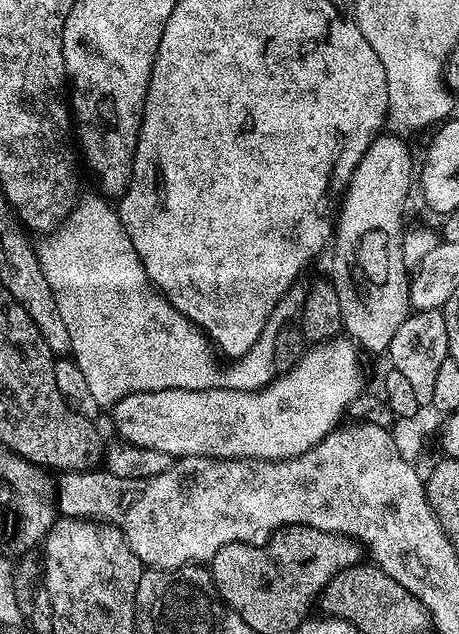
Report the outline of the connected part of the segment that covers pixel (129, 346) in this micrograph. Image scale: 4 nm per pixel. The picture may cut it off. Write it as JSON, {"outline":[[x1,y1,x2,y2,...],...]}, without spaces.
{"outline":[[80,198,75,206,67,213,64,219,53,231,55,239,48,241,39,251,39,264,45,274,51,288,55,290,57,297,57,309,61,313,61,321,65,321,65,325,69,325,69,337,71,338,71,348,73,350,73,358,75,364,81,369,81,373,85,373,85,382,89,385,89,391,93,393,93,397,99,403,100,408,111,409,120,399,129,397,133,393,141,393,142,391,160,391,161,389,173,389,171,383,179,384,181,389,205,389,206,387,221,387,232,382,231,375,227,371,215,371,212,375,207,375,207,367,211,367,215,363,215,359,211,356,211,347,208,336,204,334,198,326,195,325,186,315,182,315,166,295,157,290,155,283,152,282,143,258,139,256,137,249,129,233,124,229,123,222,119,220,119,212,114,206,111,207,106,198,99,199,83,199]]}

